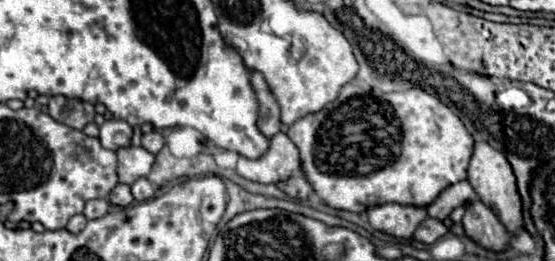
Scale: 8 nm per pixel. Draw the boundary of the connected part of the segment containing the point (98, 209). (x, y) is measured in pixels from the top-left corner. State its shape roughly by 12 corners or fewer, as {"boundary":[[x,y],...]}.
{"boundary":[[89,200],[85,218],[95,220],[109,212],[107,200]]}

